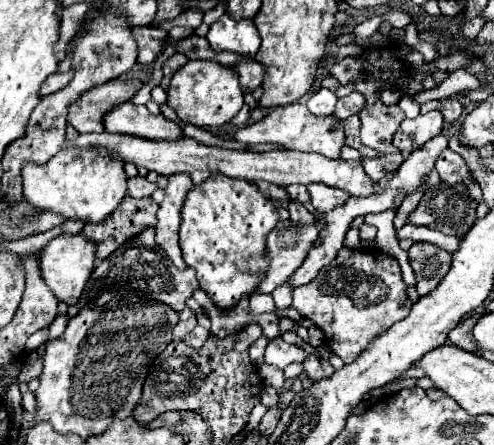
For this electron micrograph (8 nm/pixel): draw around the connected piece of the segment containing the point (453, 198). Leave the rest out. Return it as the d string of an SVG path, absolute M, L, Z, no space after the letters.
M437 184L429 188L415 210L407 214L407 224L427 226L449 236L465 236L473 226L477 202L469 198L463 184Z

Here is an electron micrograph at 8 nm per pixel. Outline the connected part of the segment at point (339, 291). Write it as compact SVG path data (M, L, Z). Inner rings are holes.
M341 248L337 258L329 266L325 266L315 280L293 290L293 306L301 312L301 316L305 316L307 320L311 320L315 326L323 330L331 352L335 352L345 364L349 364L357 360L357 356L363 350L369 348L373 338L377 338L381 332L389 330L397 320L409 314L411 300L405 294L405 282L401 278L401 268L393 256L381 250Z

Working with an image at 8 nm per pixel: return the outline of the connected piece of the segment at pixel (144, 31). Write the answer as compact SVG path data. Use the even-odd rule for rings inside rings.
M135 26L131 28L133 38L137 40L139 46L139 56L137 62L139 64L151 64L159 52L163 50L163 38L167 36L165 30L159 30L155 26Z

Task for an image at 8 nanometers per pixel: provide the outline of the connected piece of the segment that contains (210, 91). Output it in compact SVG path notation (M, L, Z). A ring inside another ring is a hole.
M189 60L173 74L167 96L167 104L177 112L177 116L193 126L223 126L235 118L243 106L237 72L215 60Z

